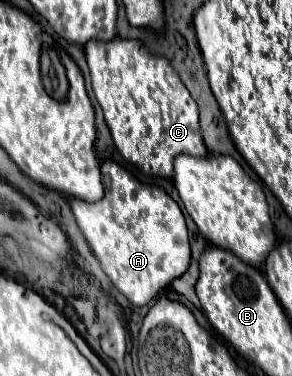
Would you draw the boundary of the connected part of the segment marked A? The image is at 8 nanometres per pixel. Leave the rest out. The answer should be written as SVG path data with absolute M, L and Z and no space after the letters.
M117 162L101 164L105 196L99 202L69 200L75 220L99 266L113 286L135 306L149 304L155 294L185 274L191 260L189 234L177 202L159 186L147 186Z

